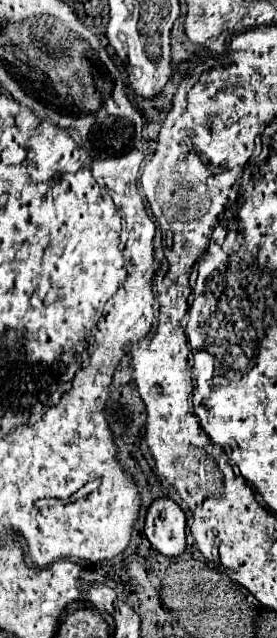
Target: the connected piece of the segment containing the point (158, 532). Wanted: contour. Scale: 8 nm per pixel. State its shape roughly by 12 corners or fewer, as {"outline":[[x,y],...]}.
{"outline":[[169,498],[155,500],[145,536],[163,556],[187,548],[187,520]]}

